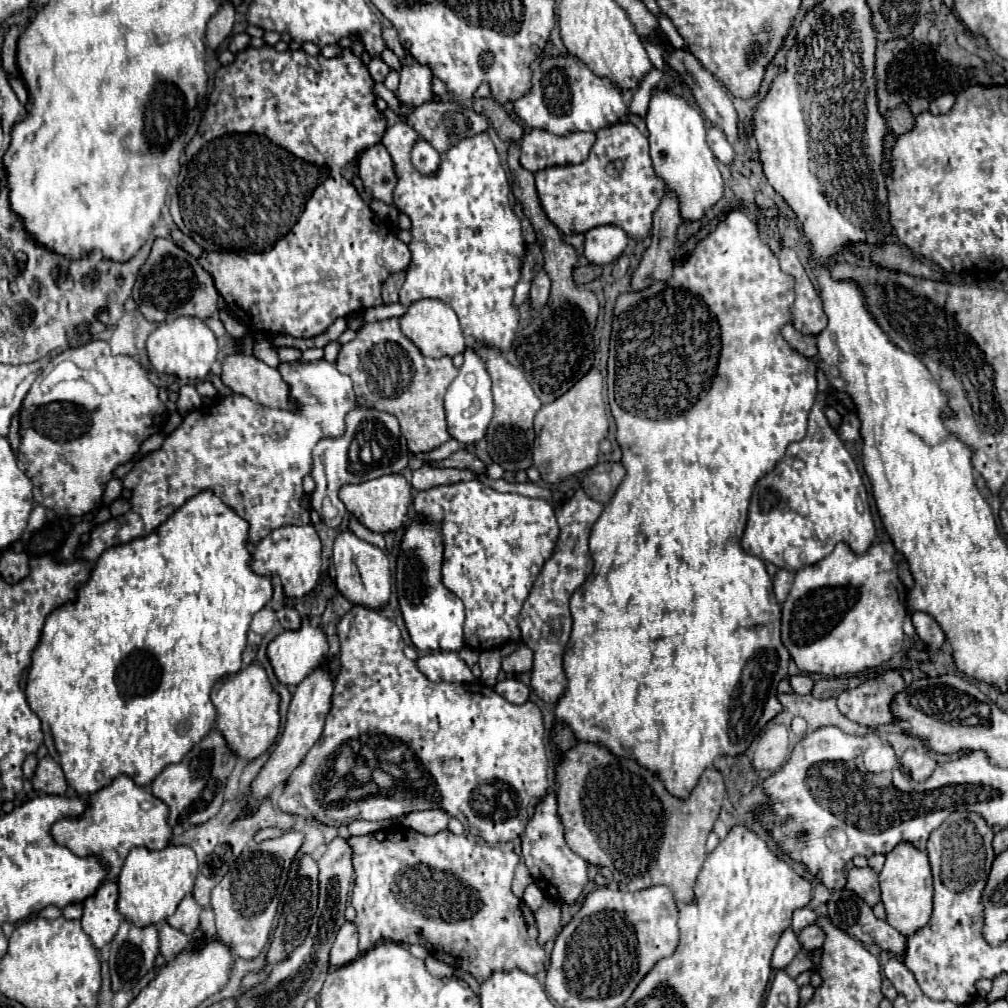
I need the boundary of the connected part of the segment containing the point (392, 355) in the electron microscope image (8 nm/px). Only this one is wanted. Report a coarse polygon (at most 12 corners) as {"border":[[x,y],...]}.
{"border":[[398,319],[360,327],[336,365],[362,407],[398,417],[412,453],[450,439],[458,369]]}

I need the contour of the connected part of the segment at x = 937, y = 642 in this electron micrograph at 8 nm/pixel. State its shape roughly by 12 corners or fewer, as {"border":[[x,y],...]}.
{"border":[[910,611],[914,627],[932,651],[946,641],[928,613]]}

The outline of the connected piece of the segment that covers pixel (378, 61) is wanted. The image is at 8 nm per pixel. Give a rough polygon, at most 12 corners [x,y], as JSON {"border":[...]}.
{"border":[[372,57],[368,63],[370,75],[382,83],[390,73],[390,67],[382,57]]}

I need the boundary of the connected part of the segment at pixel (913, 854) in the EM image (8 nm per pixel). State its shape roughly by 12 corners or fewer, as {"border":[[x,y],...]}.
{"border":[[898,843],[880,873],[886,921],[910,937],[932,915],[928,853]]}

